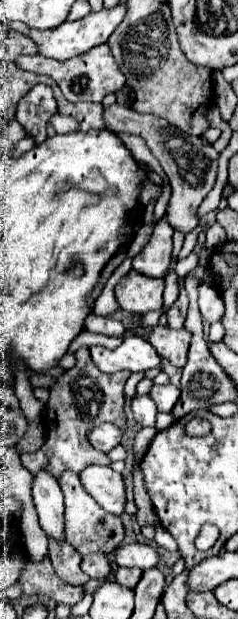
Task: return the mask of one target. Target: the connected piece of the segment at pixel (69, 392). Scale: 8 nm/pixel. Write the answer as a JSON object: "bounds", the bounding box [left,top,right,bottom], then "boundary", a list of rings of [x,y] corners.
{"bounds":[22,347,130,477],"boundary":[[[80,347],[76,351],[78,363],[68,369],[64,375],[56,379],[56,383],[50,389],[50,401],[46,405],[46,443],[34,451],[22,455],[22,465],[36,475],[38,471],[46,471],[52,477],[60,477],[64,471],[80,473],[86,469],[86,427],[94,429],[96,425],[102,425],[106,421],[120,425],[125,433],[127,430],[127,418],[122,405],[124,405],[124,383],[130,377],[130,371],[120,373],[102,373],[90,363],[90,351],[88,347]]]}

